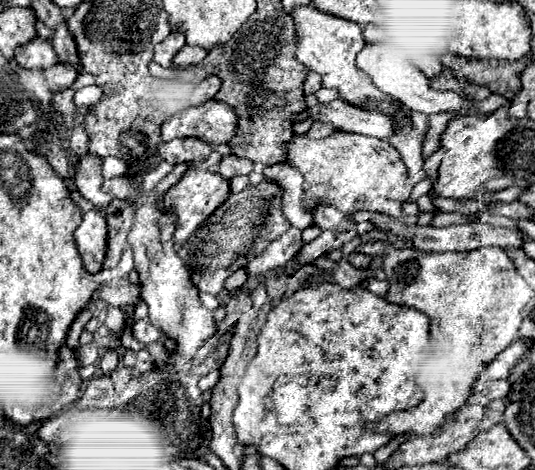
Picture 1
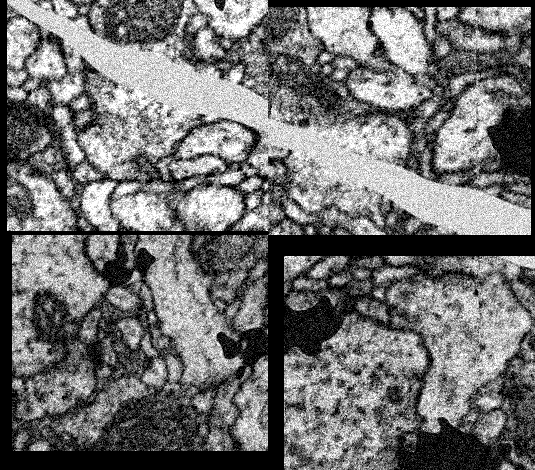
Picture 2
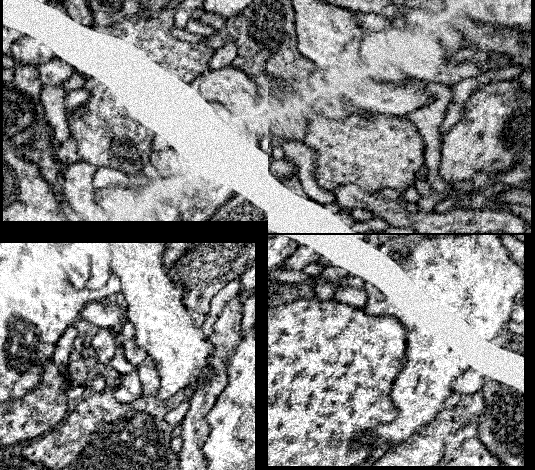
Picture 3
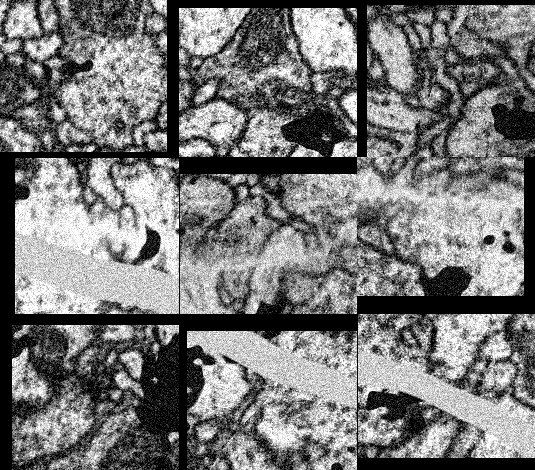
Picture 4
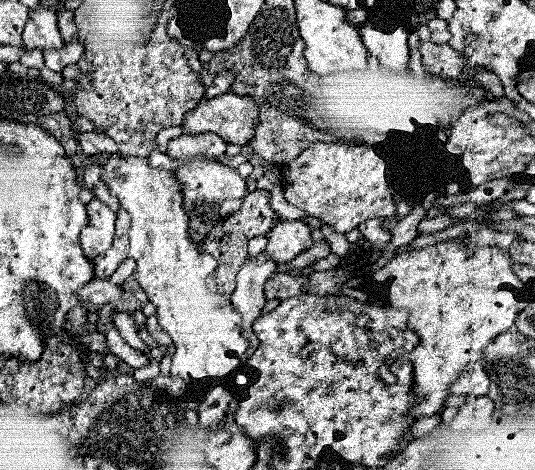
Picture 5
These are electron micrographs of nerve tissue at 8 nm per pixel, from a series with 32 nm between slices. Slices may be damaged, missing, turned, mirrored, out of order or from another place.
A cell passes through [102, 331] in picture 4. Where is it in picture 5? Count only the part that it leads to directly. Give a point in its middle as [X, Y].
[98, 293]

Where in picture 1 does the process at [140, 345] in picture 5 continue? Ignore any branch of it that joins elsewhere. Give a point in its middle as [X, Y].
[115, 323]

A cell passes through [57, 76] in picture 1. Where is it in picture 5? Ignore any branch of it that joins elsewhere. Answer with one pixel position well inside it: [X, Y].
[56, 60]

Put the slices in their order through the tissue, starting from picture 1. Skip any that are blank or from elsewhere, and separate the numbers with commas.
1, 3, 2, 4, 5

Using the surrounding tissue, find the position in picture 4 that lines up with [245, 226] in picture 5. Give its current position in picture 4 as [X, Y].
[237, 236]

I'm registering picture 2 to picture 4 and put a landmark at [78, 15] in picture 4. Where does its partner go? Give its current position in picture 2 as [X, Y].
[112, 27]

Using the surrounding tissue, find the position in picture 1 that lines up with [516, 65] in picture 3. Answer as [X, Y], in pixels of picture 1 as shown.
[491, 98]

